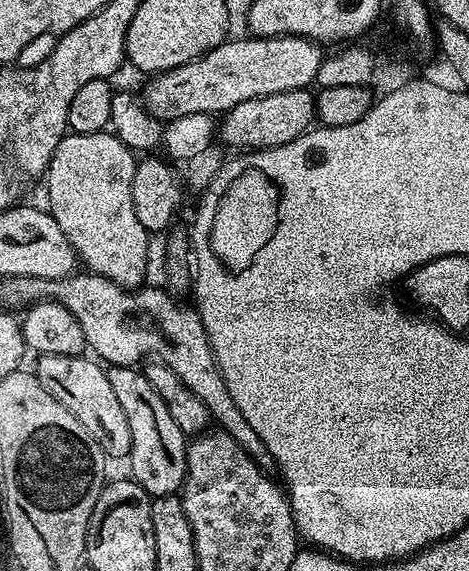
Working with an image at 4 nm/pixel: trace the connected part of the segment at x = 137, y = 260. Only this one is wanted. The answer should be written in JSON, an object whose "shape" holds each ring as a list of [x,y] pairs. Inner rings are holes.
{"shape":[[[68,133],[57,145],[51,163],[47,166],[47,203],[52,217],[61,225],[61,233],[73,245],[78,262],[83,263],[92,275],[112,279],[118,287],[139,289],[144,286],[147,275],[147,239],[149,233],[137,221],[133,213],[133,193],[131,182],[135,172],[136,156],[130,147],[113,133],[97,135],[76,135]]]}

